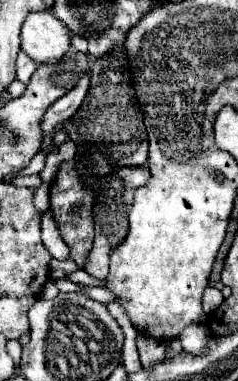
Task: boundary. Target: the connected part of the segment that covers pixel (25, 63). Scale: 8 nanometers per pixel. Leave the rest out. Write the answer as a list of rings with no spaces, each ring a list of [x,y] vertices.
[[[18,53],[18,59],[16,59],[16,79],[20,79],[22,83],[28,83],[32,73],[36,71],[38,63],[34,63],[28,55],[24,53]]]

